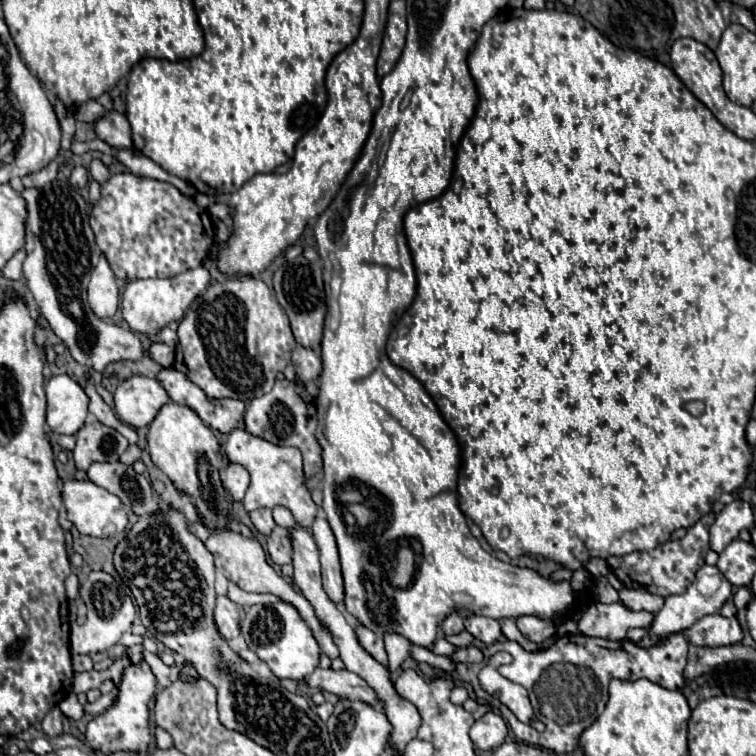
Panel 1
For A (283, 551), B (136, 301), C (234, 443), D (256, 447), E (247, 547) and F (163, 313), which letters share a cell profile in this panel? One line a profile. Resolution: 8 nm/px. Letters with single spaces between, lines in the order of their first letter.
A
B F
C D
E

